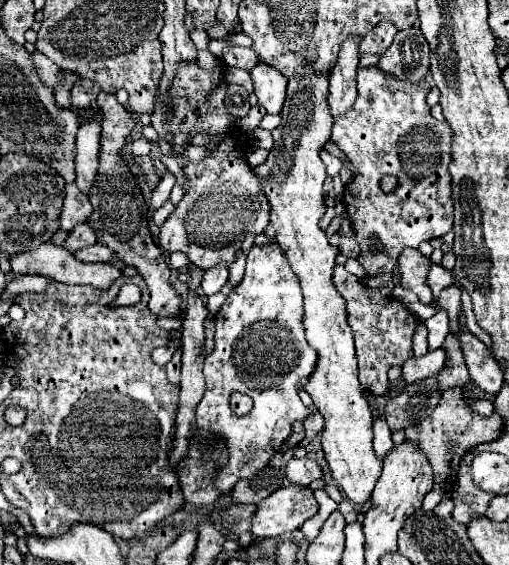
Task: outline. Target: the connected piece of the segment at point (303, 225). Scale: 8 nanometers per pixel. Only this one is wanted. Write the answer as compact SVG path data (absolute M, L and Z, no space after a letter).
M293 77L287 85L287 99L281 111L281 125L273 129L273 149L269 151L269 157L263 165L255 167L255 175L261 179L263 193L271 205L271 219L269 225L273 225L277 233L277 243L283 249L293 273L297 275L303 297L305 297L305 337L307 343L317 351L317 365L313 373L309 375L309 381L305 383L305 391L313 397L315 407L325 417L325 429L321 433L321 447L331 471L331 477L337 481L339 489L355 503L365 503L371 497L371 491L381 475L381 461L375 457L371 441L373 441L373 419L367 397L363 397L361 383L357 381L357 357L353 347L353 333L347 323L347 311L345 301L339 295L339 291L333 285L333 269L335 269L335 257L341 253L339 247L329 245L327 233L319 227L319 221L323 219L327 205L323 201L323 181L327 177L325 165L319 157L319 149L329 141L333 117L327 107L327 77L311 77L311 79L297 79Z

